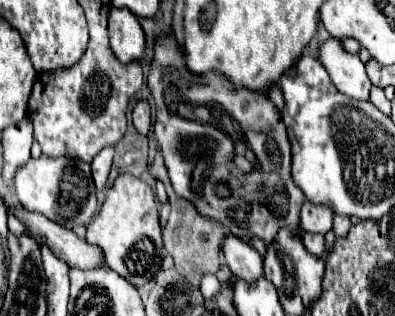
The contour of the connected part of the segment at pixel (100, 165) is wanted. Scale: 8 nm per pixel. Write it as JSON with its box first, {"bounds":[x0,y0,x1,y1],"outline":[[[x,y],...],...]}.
{"bounds":[92,147,114,189],"outline":[[[104,147],[94,159],[92,159],[92,179],[98,189],[104,189],[106,177],[112,167],[112,157],[114,157],[114,147]]]}

